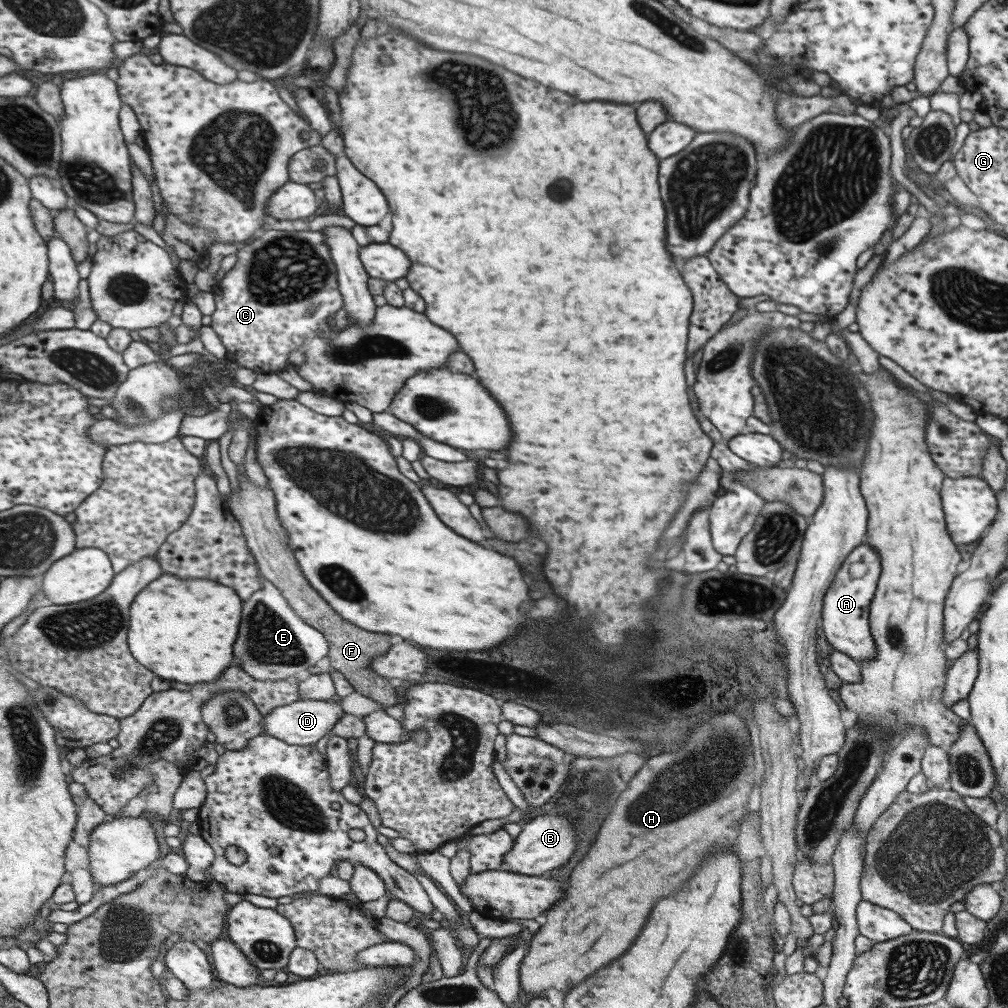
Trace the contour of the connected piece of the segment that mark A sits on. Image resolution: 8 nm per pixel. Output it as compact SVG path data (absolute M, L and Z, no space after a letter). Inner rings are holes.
M867 543L857 546L845 557L840 564L835 577L831 580L824 597L824 611L822 634L823 641L827 649L840 651L841 654L849 656L857 662L875 657L877 654L876 644L869 636L869 626L867 626L867 608L875 593L877 579L880 574L880 560L875 550ZM853 564L863 564L865 572L861 576L855 576L849 572Z

